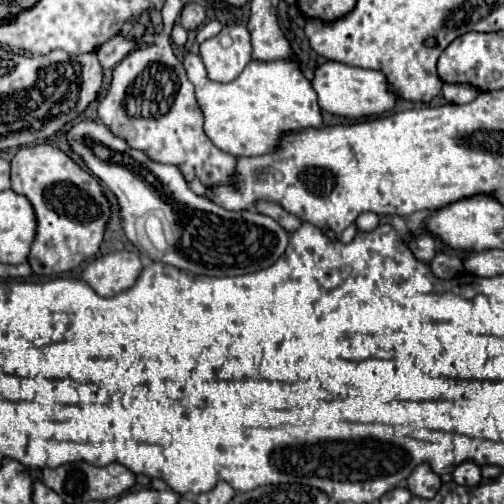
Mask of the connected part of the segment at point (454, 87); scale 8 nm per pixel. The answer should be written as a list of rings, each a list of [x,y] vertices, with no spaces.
[[[443,84],[443,96],[451,104],[467,104],[479,96],[479,88],[471,84]]]

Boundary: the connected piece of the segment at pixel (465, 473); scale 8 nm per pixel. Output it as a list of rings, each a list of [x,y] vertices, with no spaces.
[[[471,460],[461,462],[453,472],[453,480],[461,486],[477,486],[481,482],[481,468]]]

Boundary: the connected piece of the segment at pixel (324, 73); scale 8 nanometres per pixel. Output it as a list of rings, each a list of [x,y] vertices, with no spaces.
[[[325,62],[317,66],[311,86],[317,92],[321,110],[329,114],[345,116],[345,118],[361,118],[361,116],[371,116],[371,114],[381,114],[385,110],[393,110],[395,100],[397,100],[397,96],[391,96],[391,92],[387,92],[387,80],[383,80],[381,72],[355,68],[355,66],[347,66],[341,62]]]

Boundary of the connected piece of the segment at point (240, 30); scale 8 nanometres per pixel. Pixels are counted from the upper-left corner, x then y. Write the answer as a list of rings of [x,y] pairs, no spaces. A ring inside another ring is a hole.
[[[231,24],[201,44],[201,58],[215,82],[231,82],[251,62],[251,38],[245,26]]]

